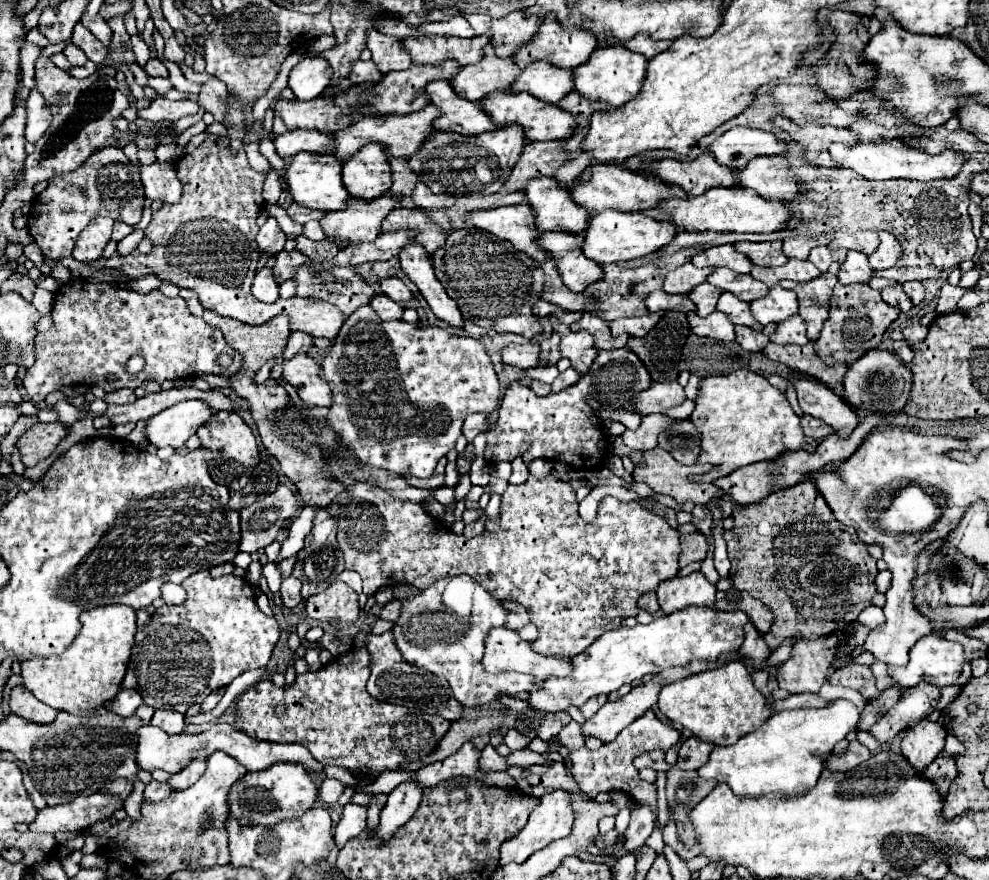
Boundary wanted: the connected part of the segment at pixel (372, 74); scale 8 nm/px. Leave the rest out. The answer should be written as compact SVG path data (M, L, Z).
M357 60L357 62L353 64L351 74L349 74L349 80L351 80L353 84L363 84L363 82L373 82L373 84L377 84L377 80L381 80L381 78L383 78L383 72L377 70L377 66L375 66L373 60L369 60L369 62Z

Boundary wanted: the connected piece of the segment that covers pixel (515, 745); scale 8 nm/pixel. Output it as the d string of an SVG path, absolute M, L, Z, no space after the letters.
M510 729L504 736L504 743L511 749L517 751L525 748L531 742L531 739L522 735L516 729Z

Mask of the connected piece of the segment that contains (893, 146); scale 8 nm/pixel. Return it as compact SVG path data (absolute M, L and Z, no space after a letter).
M861 142L853 148L847 148L845 144L831 144L829 148L831 156L839 162L841 168L851 168L857 174L861 174L867 180L891 180L891 178L905 178L905 180L941 180L941 178L955 178L961 166L965 164L965 154L959 152L943 152L937 156L931 156L927 152L921 152L919 148L911 148L905 142Z

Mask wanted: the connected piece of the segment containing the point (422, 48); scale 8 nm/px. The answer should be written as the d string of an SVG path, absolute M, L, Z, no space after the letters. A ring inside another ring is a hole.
M427 36L405 40L407 52L413 56L413 64L443 64L445 60L459 60L461 66L475 64L483 56L487 36L455 38L455 36Z

